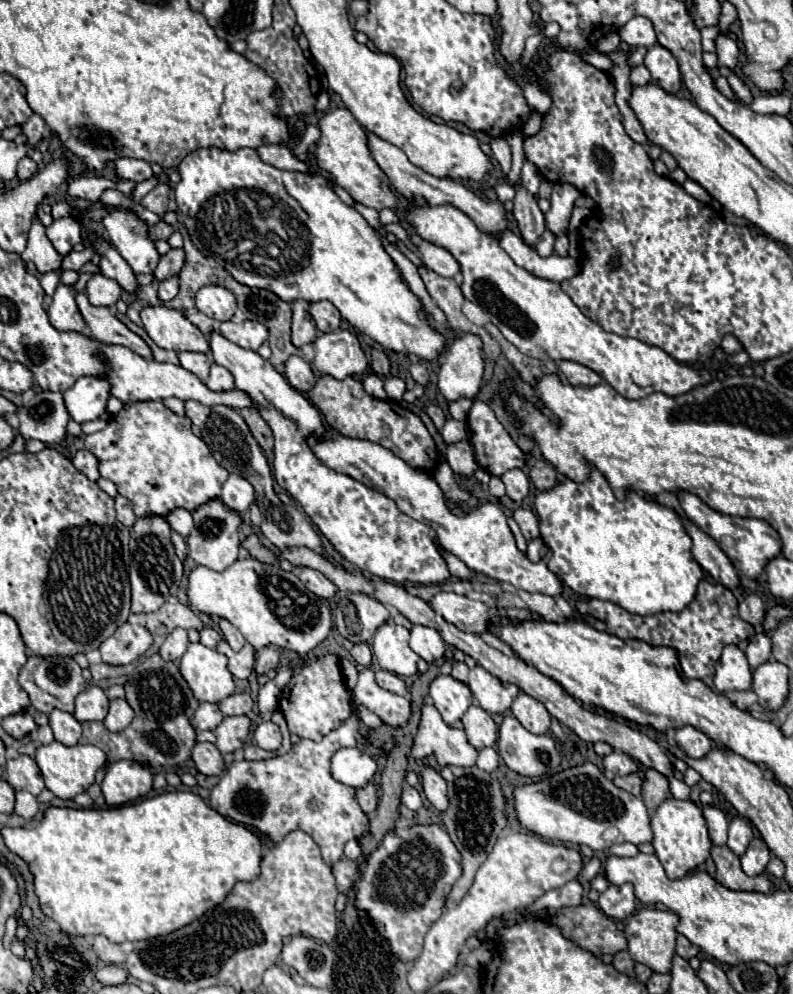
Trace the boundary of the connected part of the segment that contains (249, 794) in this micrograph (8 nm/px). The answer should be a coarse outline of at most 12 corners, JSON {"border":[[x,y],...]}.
{"border":[[358,711],[320,743],[238,761],[210,807],[272,843],[308,833],[332,865],[368,831],[330,759]]}

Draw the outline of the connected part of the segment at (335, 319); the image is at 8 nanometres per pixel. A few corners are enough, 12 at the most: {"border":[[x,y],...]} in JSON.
{"border":[[330,301],[310,305],[310,315],[322,333],[340,327],[340,311]]}

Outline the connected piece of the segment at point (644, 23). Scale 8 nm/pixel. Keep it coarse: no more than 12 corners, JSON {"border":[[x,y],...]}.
{"border":[[632,17],[618,35],[630,47],[658,43],[652,21]]}

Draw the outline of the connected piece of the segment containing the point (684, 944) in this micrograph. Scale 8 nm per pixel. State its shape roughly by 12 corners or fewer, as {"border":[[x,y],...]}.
{"border":[[678,935],[676,953],[684,959],[696,957],[698,947]]}

